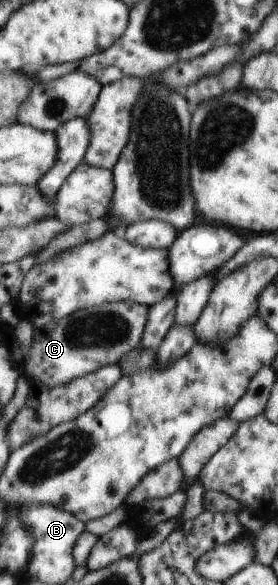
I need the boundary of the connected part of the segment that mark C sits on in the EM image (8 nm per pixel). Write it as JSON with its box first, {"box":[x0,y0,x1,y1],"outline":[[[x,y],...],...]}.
{"box":[24,301,149,388],"outline":[[[120,301],[76,311],[44,328],[34,330],[24,375],[37,381],[40,388],[52,388],[67,385],[75,378],[105,366],[118,365],[128,353],[141,346],[149,317],[148,305]]]}

